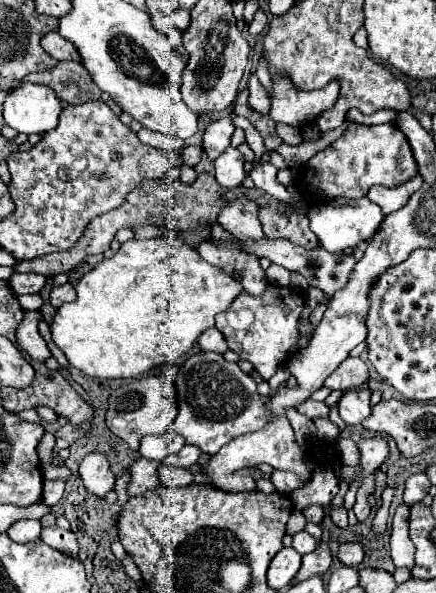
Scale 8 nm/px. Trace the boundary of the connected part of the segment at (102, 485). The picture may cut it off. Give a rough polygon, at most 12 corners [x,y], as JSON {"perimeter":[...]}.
{"perimeter":[[89,452],[79,464],[87,490],[103,498],[115,486],[107,454]]}

